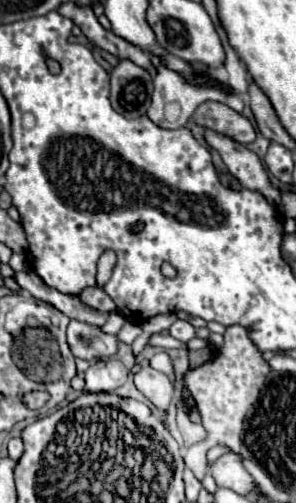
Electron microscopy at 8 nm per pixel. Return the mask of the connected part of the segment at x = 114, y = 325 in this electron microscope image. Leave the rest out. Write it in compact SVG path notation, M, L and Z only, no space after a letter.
M113 312L113 318L107 320L107 324L103 326L103 330L107 330L109 334L117 334L117 332L123 328L125 322L127 322L127 320L125 320L125 316L123 316L121 312Z

